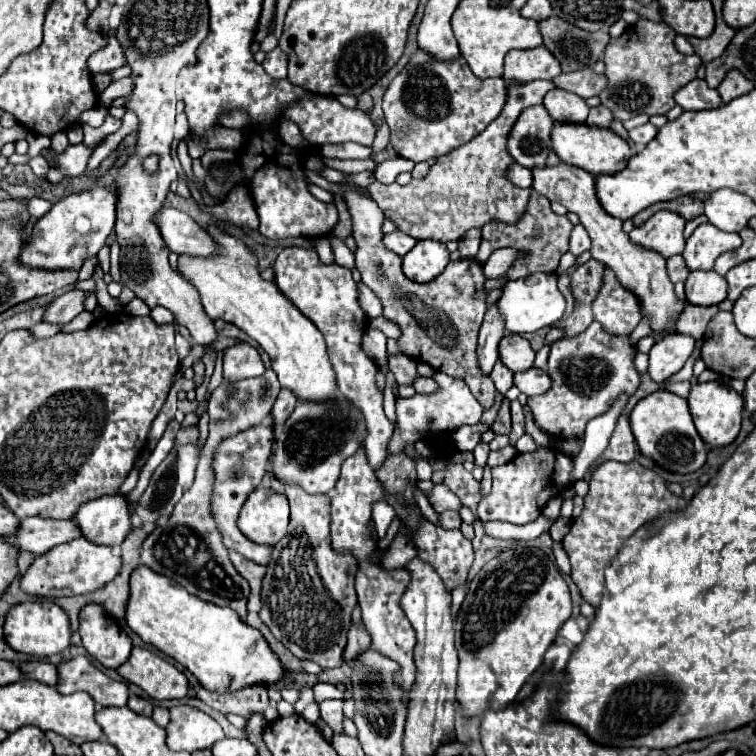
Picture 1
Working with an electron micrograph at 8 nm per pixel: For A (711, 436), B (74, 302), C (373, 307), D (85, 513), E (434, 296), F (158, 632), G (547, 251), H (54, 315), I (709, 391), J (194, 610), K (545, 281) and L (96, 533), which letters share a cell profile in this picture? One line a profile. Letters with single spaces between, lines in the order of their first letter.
A I
B H
C
D L
E
F J
G
K

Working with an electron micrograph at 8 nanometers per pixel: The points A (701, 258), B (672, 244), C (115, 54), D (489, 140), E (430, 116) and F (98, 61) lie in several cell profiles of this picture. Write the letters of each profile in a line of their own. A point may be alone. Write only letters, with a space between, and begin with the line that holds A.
A
B
C F
D
E

